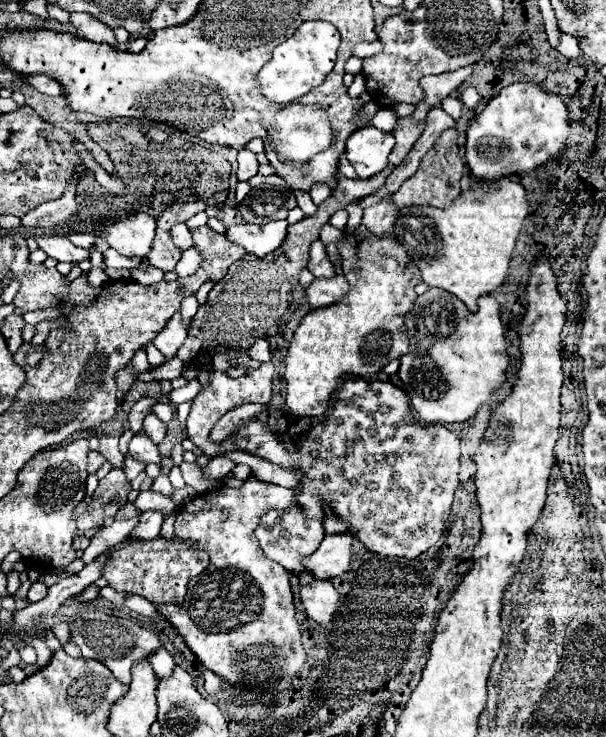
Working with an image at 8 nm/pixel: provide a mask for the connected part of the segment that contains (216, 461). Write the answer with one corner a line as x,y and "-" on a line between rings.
221,454
221,456
213,458
213,460
209,460
209,464
203,466
203,472
205,472
209,478
221,478
221,476
225,476
227,472
231,472
235,466
237,466
237,464
235,464
231,458
227,458
225,454

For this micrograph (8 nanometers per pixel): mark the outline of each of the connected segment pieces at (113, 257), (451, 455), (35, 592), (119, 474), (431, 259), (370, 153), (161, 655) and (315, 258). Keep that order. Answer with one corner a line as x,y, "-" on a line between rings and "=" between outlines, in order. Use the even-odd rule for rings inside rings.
109,248
103,256
105,256
107,268
125,268
125,270
131,270
142,263
140,258
127,258
121,256
121,254
119,254
117,250
113,250
113,248
=
363,378
345,380
339,388
339,400
335,402
331,416
327,416
325,422
315,424
303,440
293,444
293,450
285,448
283,440
261,420
249,420
237,430
237,436
241,450
261,456
273,464
297,466
303,470
305,478
297,488
293,506
287,512
269,510
255,530
265,556
287,568
291,574
301,574
303,558
317,550
317,536
323,536
323,504
353,526
355,536
367,546
367,550
381,556
417,558
427,552
447,528
449,512
441,512
441,508
451,508
453,494
459,488
459,438
443,426
417,424
413,420
407,394
391,382
=
35,582
31,588
29,588
29,594
27,594
27,600
29,602
39,602
43,600
47,594
47,586
43,582
=
113,468
103,480
99,480
99,486
93,494
93,502
89,508
77,518
77,526
81,532
101,528
103,520
109,516
115,516
117,510
127,504
127,494
131,492
131,482
125,478
123,470
=
505,178
493,186
475,184
469,192
457,196
455,202
445,210
429,206
403,208
395,222
395,234
399,244
405,246
407,256
421,270
423,282
455,294
461,302
465,302
469,312
477,312
477,300
485,294
493,294
507,280
507,270
515,250
515,242
527,214
529,214
529,200
525,188
521,186
519,180
=
363,126
347,140
347,160
359,178
369,178
387,166
387,156
395,146
395,136
375,126
=
159,648
153,656
149,656
149,662
153,664
153,670
157,672
159,678
165,678
173,672
175,668
175,660
171,658
171,654
167,654
165,648
=
315,240
315,242
311,244
307,270
309,270
315,278
333,278
333,276
335,276
335,268
333,268
333,264
327,260
327,252
325,252
325,246
321,244
321,240

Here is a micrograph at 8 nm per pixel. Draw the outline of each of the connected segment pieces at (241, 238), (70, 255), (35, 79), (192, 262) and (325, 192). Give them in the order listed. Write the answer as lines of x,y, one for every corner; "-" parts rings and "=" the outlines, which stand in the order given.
275,220
263,226
255,224
235,224
229,226
225,236
233,242
243,246
247,252
255,256
267,256
269,252
275,252
275,248
281,246
281,242
287,236
287,222
=
41,236
41,238
37,238
37,244
47,256
51,256
59,262
71,262
73,264
73,262
89,260
89,252
73,246
65,236
=
31,74
31,76
25,76
25,80
37,90
37,92
43,92
43,94
49,94
49,96
63,96
65,92
61,90
61,84
57,84
57,80
45,76
45,74
=
189,248
183,252
179,264
175,266
175,272
179,276
189,276
199,268
199,264
201,264
201,252
197,252
197,248
=
315,184
315,188
311,188
309,190
309,194
311,194
311,200
313,200
313,204
315,206
319,206
329,194
331,194
331,190
329,190
329,186
327,184

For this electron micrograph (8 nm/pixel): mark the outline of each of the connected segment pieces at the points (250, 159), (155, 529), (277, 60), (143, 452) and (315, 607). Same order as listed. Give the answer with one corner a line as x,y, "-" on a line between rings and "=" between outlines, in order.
239,150
239,168
237,168
237,180
241,180
241,182
245,182
245,180
249,180
251,176
255,176
257,174
257,166
259,166
259,162
257,162
257,158
255,158
255,154
253,152
249,152
249,150
=
143,512
139,516
139,522
125,540
131,540
133,536
137,536
139,540
155,540
161,532
161,524
163,524
163,516
159,512
=
305,22
297,32
273,50
273,58
259,72
261,94
303,94
323,84
325,76
333,70
339,48
339,32
329,22
=
139,432
133,436
133,440
129,442
129,456
133,456
135,460
143,462
143,464
159,464
161,456
159,456
159,448
157,444
153,444
145,432
=
315,580
309,586
301,586
301,602
307,610
307,616
319,626
327,626
337,612
339,594
329,580

